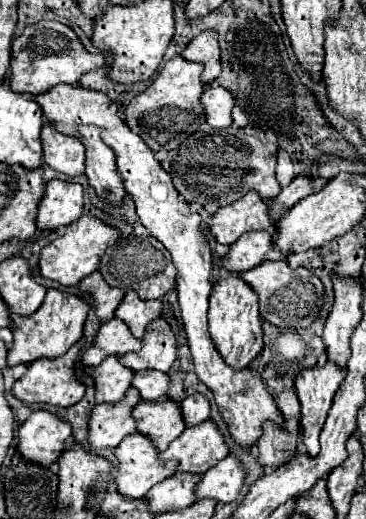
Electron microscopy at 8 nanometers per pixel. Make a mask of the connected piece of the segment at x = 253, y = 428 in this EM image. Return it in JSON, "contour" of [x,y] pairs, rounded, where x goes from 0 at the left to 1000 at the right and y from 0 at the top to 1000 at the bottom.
{"contour":[[[148,164],[126,179],[98,183],[93,195],[109,202],[126,233],[142,237],[142,245],[175,260],[202,260],[202,249],[213,241],[262,241],[279,249],[273,264],[317,299],[322,329],[339,345],[339,360],[350,376],[361,376],[372,391],[372,410],[383,418],[383,430],[470,491],[481,514],[481,561],[497,595],[497,618],[503,618],[503,638],[514,649],[536,723],[585,757],[590,784],[634,846],[667,865],[694,861],[716,842],[716,819],[727,811],[743,811],[770,823],[776,803],[760,792],[749,765],[732,757],[710,726],[694,726],[683,711],[661,711],[661,715],[628,711],[607,696],[607,684],[585,676],[585,661],[574,657],[568,645],[568,611],[563,611],[568,572],[579,561],[579,541],[574,541],[579,491],[574,491],[557,441],[546,434],[546,414],[519,407],[514,391],[497,387],[497,380],[486,380],[486,368],[470,356],[470,341],[432,318],[432,306],[404,287],[404,279],[350,249],[350,241],[333,233],[322,218],[322,202],[301,195],[295,183],[230,171],[219,164]]]}

